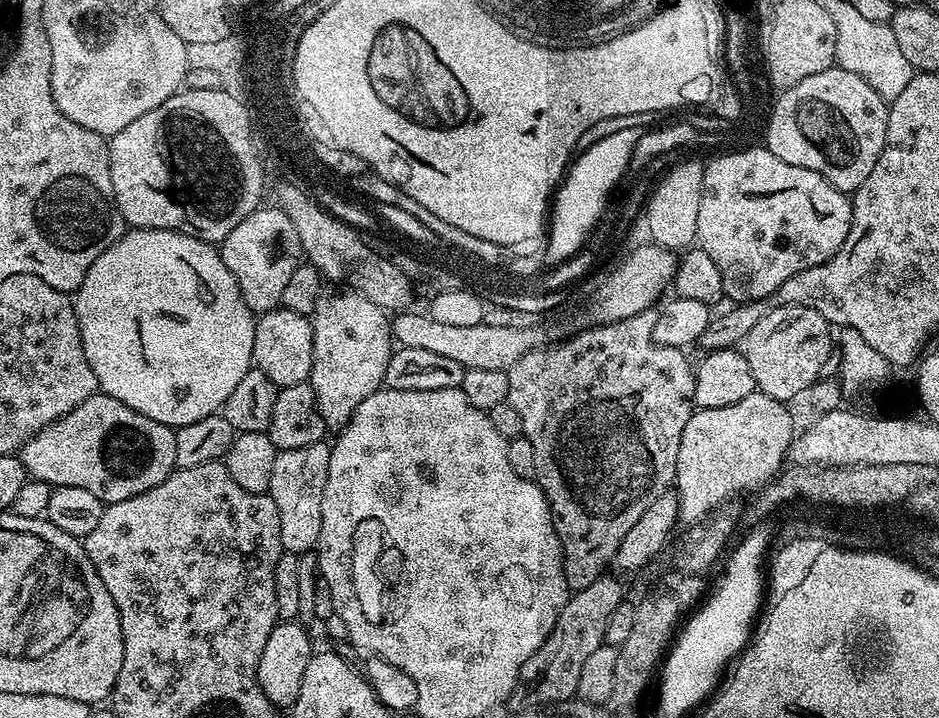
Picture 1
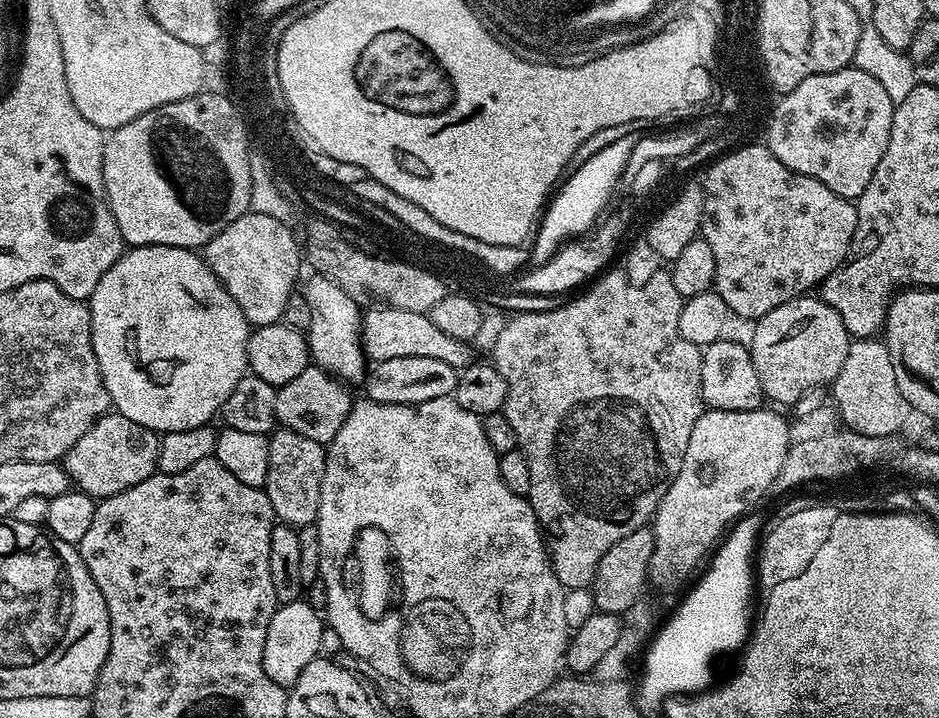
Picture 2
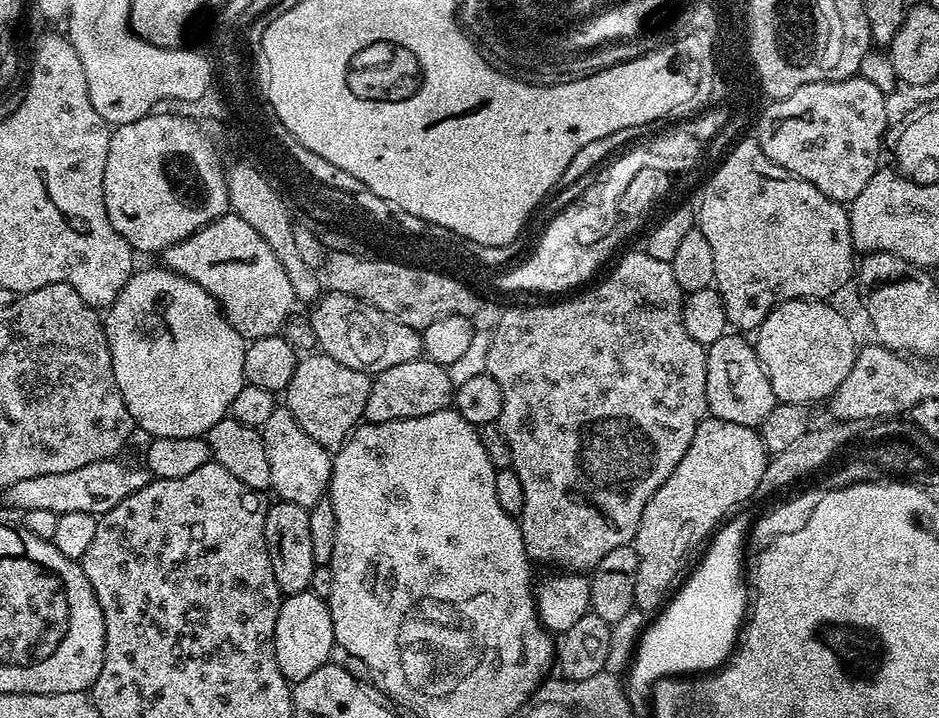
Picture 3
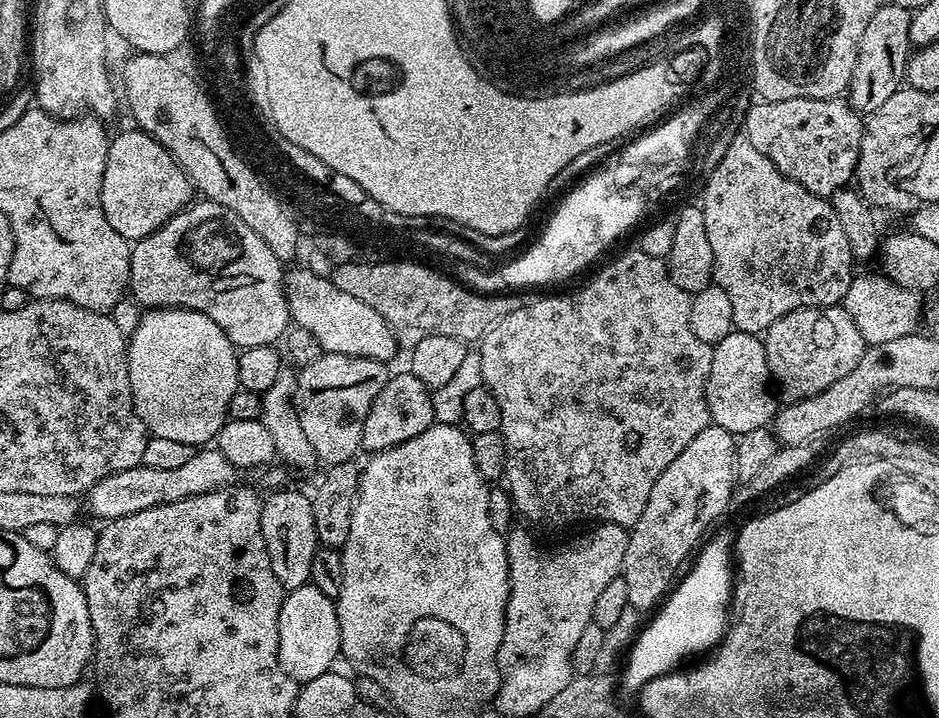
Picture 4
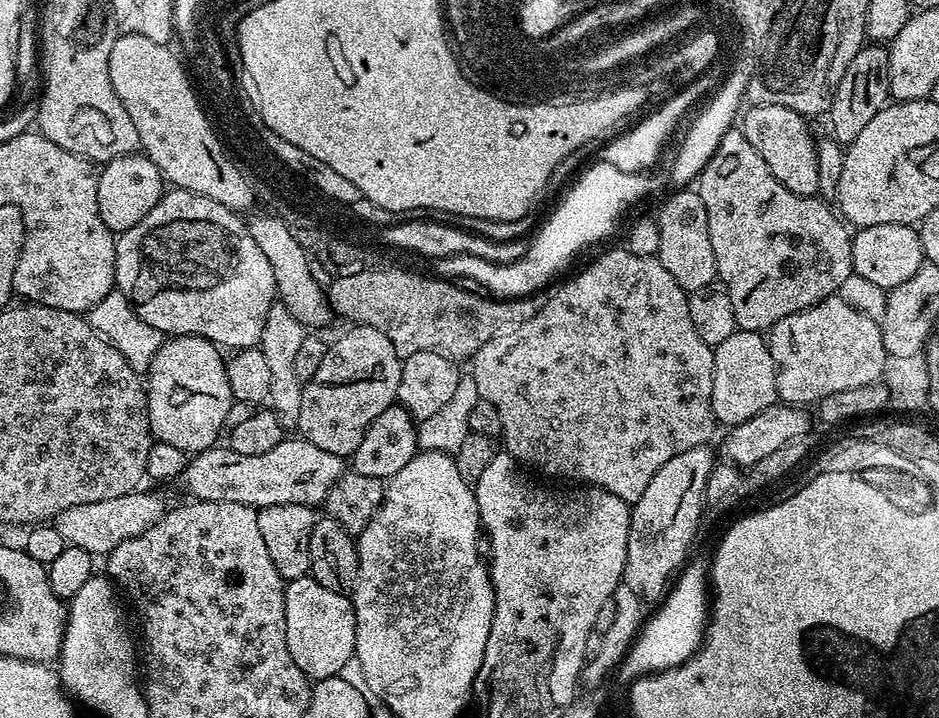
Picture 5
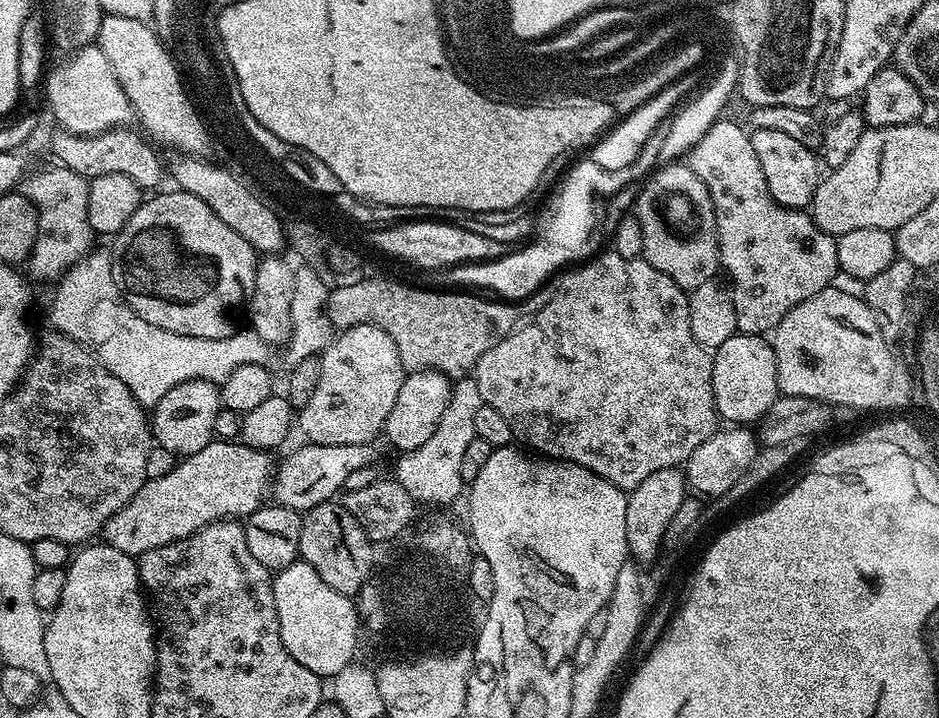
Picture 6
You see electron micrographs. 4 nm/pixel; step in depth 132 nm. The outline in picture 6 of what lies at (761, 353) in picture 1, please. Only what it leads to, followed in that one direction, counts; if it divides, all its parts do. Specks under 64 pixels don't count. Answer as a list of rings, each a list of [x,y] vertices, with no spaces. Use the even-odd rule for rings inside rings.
[[[830,287],[822,289],[818,294],[806,298],[806,302],[798,302],[798,306],[794,306],[788,311],[786,318],[782,318],[782,322],[778,322],[778,326],[772,329],[770,343],[774,350],[774,358],[776,359],[776,387],[783,395],[801,396],[802,398],[823,397],[823,400],[836,400],[846,404],[866,405],[873,404],[873,401],[878,401],[881,393],[884,392],[885,385],[888,384],[888,347],[890,347],[890,341],[882,334],[882,330],[878,330],[878,322],[874,322],[874,314],[870,314],[867,304],[864,303],[861,297],[850,297],[850,295],[842,294],[841,291]]]

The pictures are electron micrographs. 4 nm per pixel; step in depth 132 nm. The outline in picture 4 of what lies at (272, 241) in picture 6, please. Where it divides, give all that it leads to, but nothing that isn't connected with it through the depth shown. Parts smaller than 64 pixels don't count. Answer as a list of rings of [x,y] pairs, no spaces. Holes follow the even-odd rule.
[[[299,266],[285,275],[284,297],[288,300],[291,323],[302,330],[310,330],[324,352],[388,362],[398,351],[396,335],[378,310],[354,298],[354,294],[338,290],[331,278],[319,277],[308,267]]]

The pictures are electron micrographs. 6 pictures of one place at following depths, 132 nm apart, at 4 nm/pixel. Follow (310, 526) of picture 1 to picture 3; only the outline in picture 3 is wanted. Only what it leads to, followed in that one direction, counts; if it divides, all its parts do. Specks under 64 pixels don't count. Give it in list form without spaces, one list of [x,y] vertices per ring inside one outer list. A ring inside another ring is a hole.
[[[277,406],[274,414],[266,418],[262,429],[266,458],[270,458],[271,491],[286,502],[294,502],[303,508],[312,508],[319,500],[325,499],[328,484],[332,481],[332,456],[329,449],[318,446],[302,426],[290,414],[290,410]]]

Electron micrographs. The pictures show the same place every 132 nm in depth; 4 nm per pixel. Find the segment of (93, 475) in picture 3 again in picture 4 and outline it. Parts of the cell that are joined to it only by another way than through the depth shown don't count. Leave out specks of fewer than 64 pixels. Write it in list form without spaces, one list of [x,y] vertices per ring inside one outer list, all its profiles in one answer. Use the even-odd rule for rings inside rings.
[[[204,446],[196,451],[194,458],[189,458],[183,466],[174,470],[157,470],[145,464],[134,466],[130,470],[122,470],[118,474],[110,474],[102,478],[86,493],[86,508],[98,516],[102,522],[126,518],[126,514],[138,514],[138,510],[150,510],[150,506],[162,506],[166,502],[180,502],[182,498],[190,498],[198,494],[206,494],[210,490],[228,488],[237,483],[238,469],[226,458],[222,458],[215,446]]]

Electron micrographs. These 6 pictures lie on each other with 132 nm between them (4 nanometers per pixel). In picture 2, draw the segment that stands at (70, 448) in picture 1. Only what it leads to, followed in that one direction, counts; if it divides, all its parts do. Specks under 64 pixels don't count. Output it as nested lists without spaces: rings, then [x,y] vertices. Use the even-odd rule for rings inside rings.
[[[112,410],[74,442],[62,463],[79,491],[103,498],[122,494],[122,490],[130,490],[130,486],[138,486],[138,482],[146,482],[146,478],[156,475],[159,449],[160,436],[154,430],[138,426],[138,422],[130,422],[121,412]]]

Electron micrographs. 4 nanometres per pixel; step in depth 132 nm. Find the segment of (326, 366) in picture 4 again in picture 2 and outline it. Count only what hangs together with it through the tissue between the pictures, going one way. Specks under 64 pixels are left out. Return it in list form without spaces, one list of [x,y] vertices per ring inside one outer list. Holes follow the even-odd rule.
[[[310,366],[302,370],[298,378],[293,378],[276,389],[276,423],[279,427],[294,430],[294,434],[302,434],[302,438],[314,438],[314,442],[327,446],[332,443],[334,434],[342,430],[342,422],[346,422],[352,409],[354,396],[347,390],[349,391],[341,381],[329,376],[325,368]]]

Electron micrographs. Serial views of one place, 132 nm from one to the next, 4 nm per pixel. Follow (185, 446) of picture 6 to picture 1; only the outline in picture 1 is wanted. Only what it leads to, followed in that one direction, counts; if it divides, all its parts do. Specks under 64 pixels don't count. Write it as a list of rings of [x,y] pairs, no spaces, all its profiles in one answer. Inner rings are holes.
[[[128,228],[123,236],[114,242],[86,270],[86,278],[82,278],[82,286],[74,293],[78,330],[82,334],[82,350],[86,354],[86,362],[90,362],[90,370],[94,370],[94,378],[100,383],[99,391],[110,398],[118,398],[130,410],[138,410],[138,414],[146,414],[146,418],[154,418],[154,422],[162,422],[173,430],[182,426],[190,426],[190,422],[198,422],[207,416],[217,415],[223,409],[226,398],[238,386],[242,374],[253,367],[252,351],[254,350],[254,330],[257,317],[246,306],[242,294],[238,290],[238,282],[230,270],[226,270],[226,262],[222,262],[219,251],[213,245],[194,238],[190,234],[182,234],[165,228]]]

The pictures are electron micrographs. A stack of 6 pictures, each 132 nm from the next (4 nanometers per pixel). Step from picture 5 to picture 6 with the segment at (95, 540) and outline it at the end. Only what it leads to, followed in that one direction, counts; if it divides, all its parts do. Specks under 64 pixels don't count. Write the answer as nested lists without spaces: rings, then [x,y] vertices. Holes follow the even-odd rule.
[[[214,438],[198,454],[183,457],[170,474],[162,478],[145,480],[138,494],[114,514],[106,522],[102,533],[103,543],[114,546],[114,550],[122,550],[122,554],[138,558],[150,550],[158,550],[158,546],[170,546],[170,542],[178,542],[206,526],[219,520],[229,518],[246,518],[254,514],[269,499],[274,473],[278,467],[272,452],[260,452],[239,442]]]

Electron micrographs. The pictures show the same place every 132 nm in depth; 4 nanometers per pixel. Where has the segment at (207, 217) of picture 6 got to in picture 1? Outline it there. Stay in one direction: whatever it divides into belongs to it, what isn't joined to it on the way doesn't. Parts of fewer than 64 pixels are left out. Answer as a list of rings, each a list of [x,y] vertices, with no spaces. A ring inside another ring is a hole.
[[[261,206],[255,208],[219,245],[218,251],[222,262],[226,262],[226,270],[234,274],[238,282],[238,290],[250,306],[253,314],[263,314],[280,304],[282,293],[290,282],[290,274],[302,262],[298,230],[294,230],[294,222],[286,218],[279,206]]]

